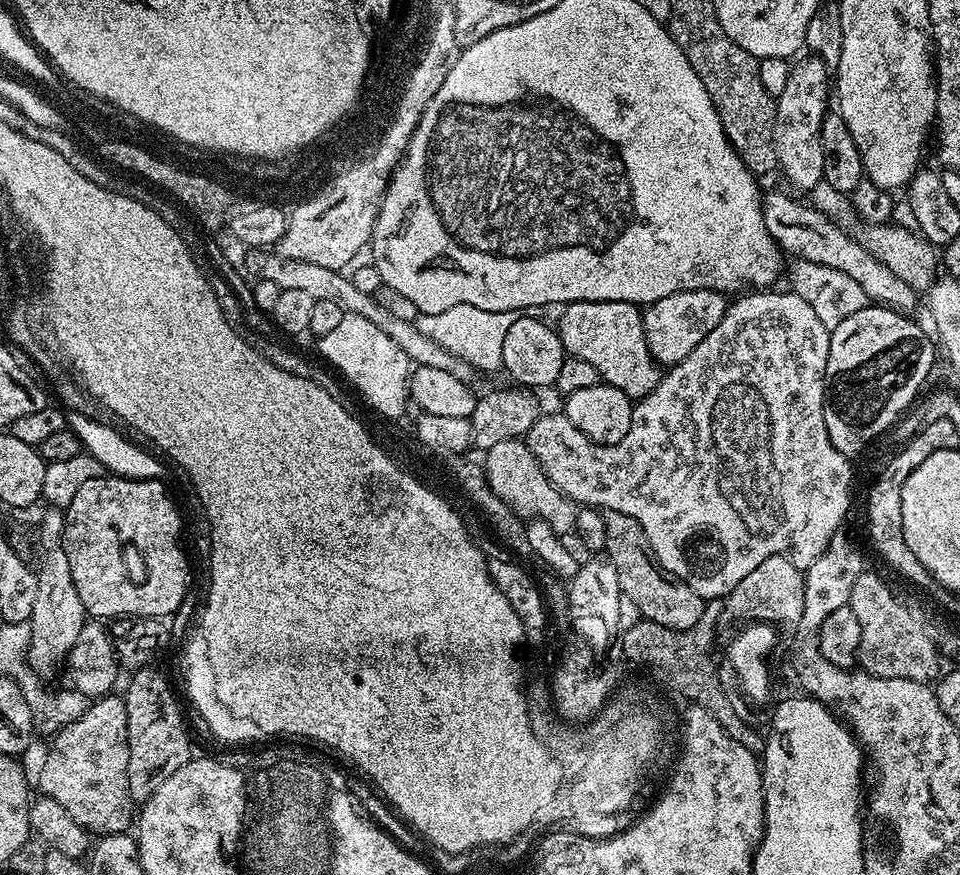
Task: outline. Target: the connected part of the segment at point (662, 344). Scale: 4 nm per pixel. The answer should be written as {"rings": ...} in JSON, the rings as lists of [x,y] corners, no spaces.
{"rings":[[[682,290],[678,294],[669,294],[666,298],[658,298],[658,302],[647,305],[643,309],[646,342],[650,346],[650,354],[661,366],[671,366],[682,362],[718,322],[728,310],[730,300],[723,292],[714,290]]]}

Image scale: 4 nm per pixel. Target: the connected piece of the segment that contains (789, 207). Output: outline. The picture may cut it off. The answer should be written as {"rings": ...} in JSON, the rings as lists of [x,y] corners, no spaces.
{"rings":[[[767,191],[761,199],[761,204],[767,232],[775,238],[783,253],[793,259],[808,260],[849,274],[855,282],[860,283],[871,301],[875,303],[895,308],[896,311],[905,314],[917,309],[916,302],[919,296],[917,289],[903,282],[902,278],[898,278],[884,263],[874,258],[859,239],[854,240],[836,225],[833,219],[826,217],[812,205],[807,203],[804,205],[782,192]]]}

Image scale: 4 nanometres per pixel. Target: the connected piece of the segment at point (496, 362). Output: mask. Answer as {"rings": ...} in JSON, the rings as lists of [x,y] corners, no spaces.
{"rings":[[[450,306],[450,310],[442,310],[442,314],[423,314],[419,317],[418,327],[442,350],[462,358],[477,373],[500,372],[504,366],[502,358],[502,342],[506,338],[506,330],[517,318],[514,312],[491,312],[478,310],[478,306]]]}

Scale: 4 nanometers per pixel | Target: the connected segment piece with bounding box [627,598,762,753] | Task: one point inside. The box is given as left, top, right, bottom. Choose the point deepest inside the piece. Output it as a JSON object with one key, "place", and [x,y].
{"place":[681,658]}

